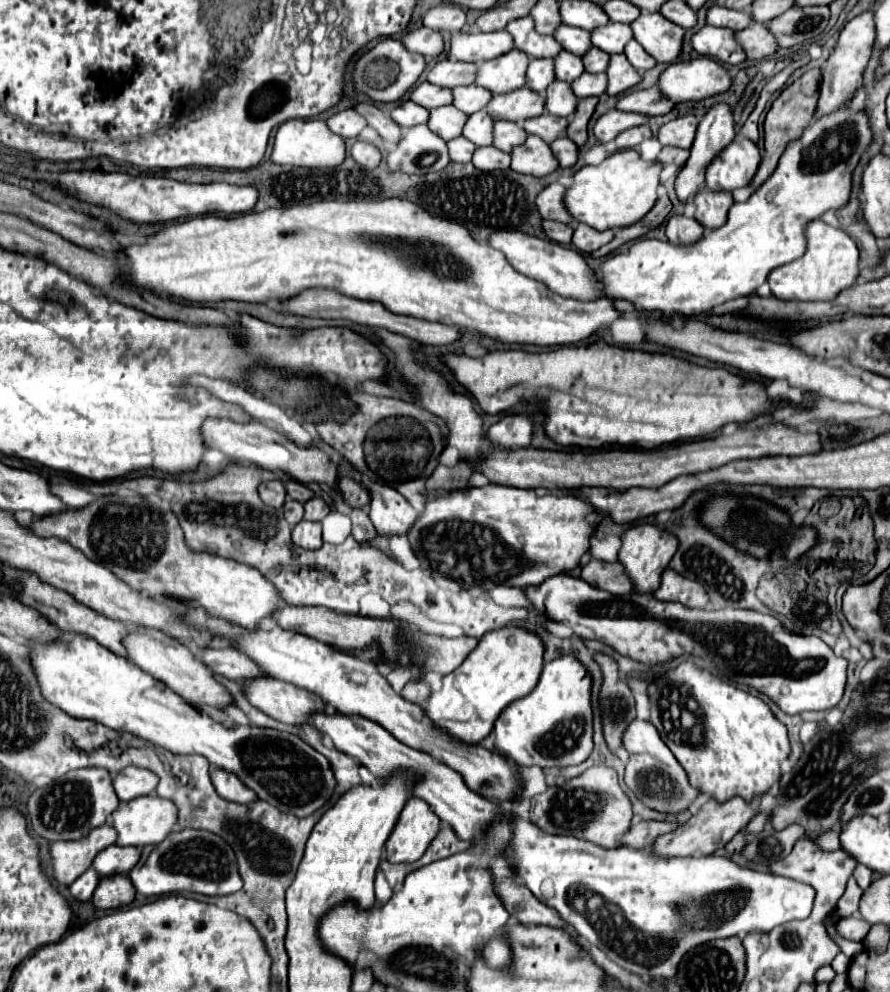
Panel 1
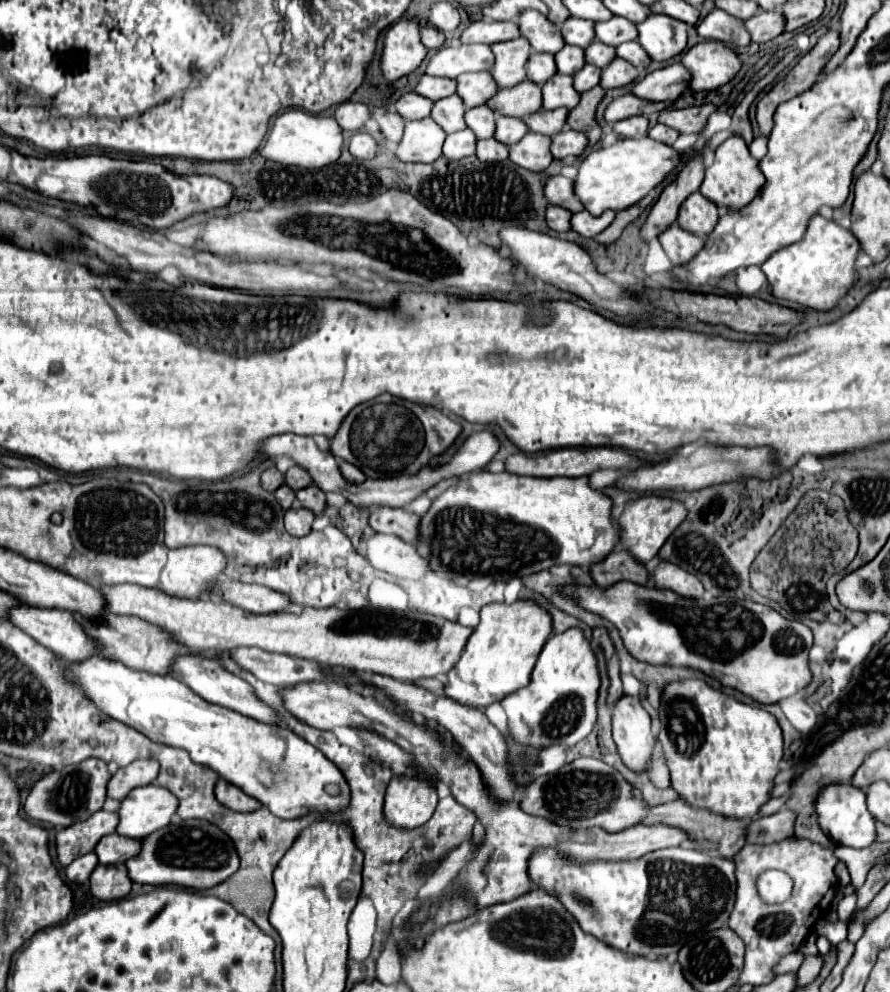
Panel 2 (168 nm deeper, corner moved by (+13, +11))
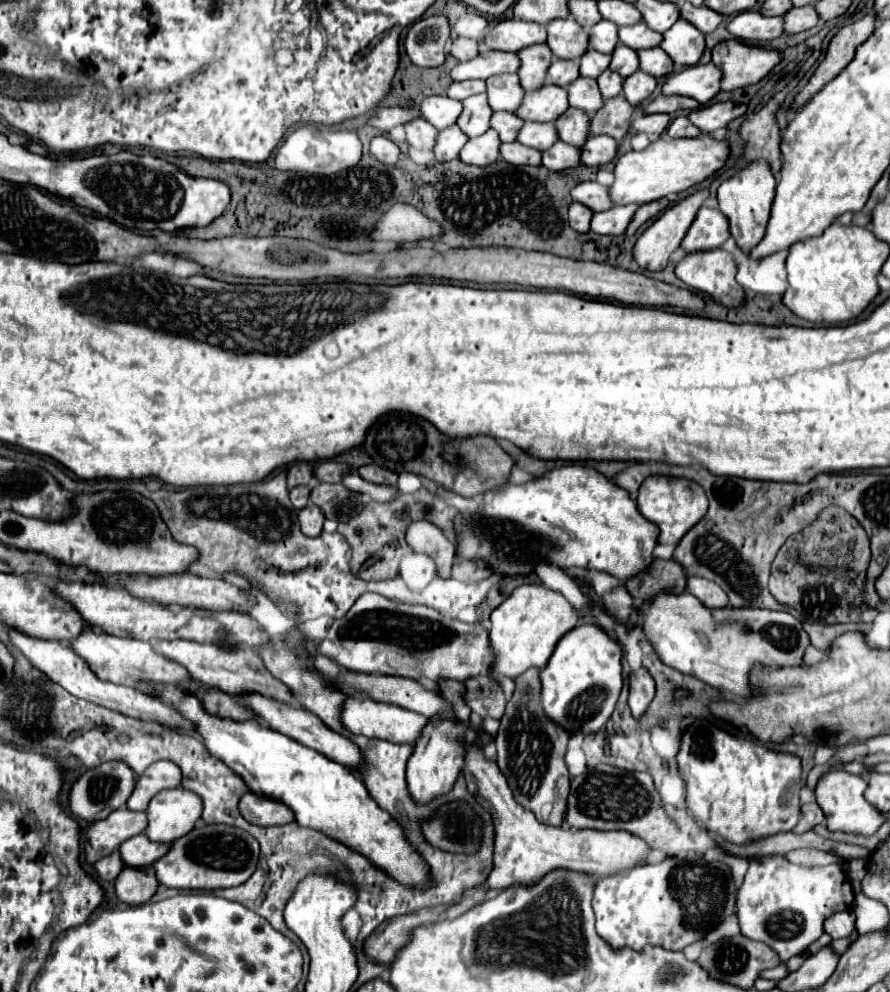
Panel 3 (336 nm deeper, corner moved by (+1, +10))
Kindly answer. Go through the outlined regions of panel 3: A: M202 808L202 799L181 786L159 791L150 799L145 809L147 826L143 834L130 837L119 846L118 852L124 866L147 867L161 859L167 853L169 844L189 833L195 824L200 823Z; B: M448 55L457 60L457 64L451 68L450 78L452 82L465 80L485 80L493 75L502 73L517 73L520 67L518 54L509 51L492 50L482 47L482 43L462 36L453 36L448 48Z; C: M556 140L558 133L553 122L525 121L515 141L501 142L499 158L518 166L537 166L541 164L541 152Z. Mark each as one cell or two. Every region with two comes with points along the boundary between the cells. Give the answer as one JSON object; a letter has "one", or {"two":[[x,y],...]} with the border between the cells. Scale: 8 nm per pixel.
{"A":{"two":[[143,834],[152,841],[166,842],[168,844]]},"B":{"two":[[482,47],[475,56],[468,60],[457,62]]},"C":{"two":[[515,141],[536,148],[540,152]]}}

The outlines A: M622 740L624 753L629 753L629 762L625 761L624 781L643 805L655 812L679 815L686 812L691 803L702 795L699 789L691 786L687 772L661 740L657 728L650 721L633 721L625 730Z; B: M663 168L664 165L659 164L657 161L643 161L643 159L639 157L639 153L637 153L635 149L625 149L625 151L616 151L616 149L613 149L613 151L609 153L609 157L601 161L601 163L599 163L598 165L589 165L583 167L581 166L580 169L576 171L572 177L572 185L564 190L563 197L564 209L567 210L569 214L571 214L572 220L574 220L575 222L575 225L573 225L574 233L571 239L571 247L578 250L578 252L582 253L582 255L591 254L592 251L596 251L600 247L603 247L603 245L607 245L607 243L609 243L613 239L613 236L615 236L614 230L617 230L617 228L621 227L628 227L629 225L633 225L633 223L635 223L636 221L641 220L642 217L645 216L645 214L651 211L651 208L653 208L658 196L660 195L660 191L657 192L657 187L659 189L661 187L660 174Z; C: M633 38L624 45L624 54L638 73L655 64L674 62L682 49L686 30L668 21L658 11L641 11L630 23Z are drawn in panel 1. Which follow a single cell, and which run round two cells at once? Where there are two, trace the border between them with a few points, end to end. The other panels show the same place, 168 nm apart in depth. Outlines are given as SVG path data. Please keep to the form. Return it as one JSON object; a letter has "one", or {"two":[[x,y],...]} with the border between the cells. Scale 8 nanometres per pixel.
{"A":"one","B":{"two":[[575,224],[588,224],[597,230],[607,230],[609,228],[613,230]]},"C":{"two":[[634,37],[646,50],[658,61]]}}

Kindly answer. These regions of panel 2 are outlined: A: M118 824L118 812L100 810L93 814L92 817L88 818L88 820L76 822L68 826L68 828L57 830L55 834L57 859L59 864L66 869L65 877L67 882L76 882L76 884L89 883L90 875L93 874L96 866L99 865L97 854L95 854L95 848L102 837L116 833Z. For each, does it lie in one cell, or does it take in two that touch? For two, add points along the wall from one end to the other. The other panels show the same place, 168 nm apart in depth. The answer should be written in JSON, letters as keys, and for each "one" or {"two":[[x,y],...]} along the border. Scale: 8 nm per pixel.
{"A":{"two":[[94,851],[92,850],[76,857],[65,867]]}}

